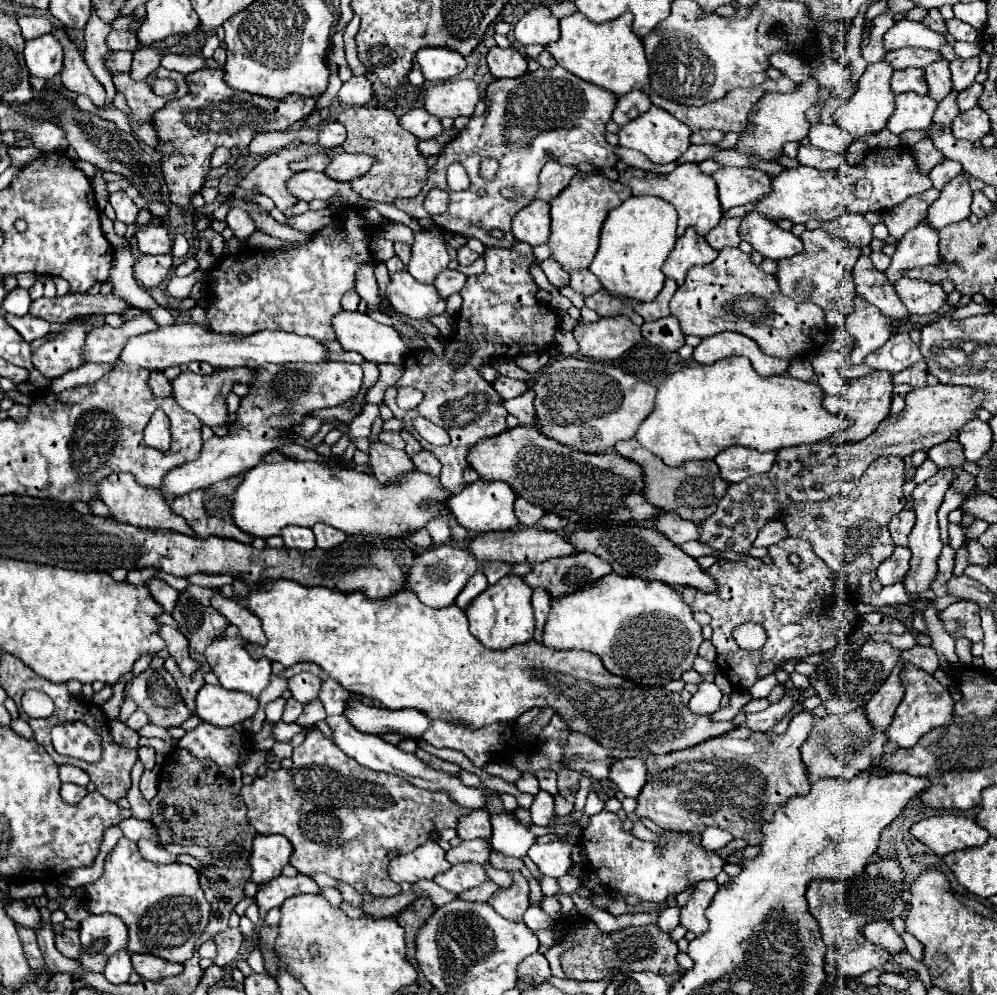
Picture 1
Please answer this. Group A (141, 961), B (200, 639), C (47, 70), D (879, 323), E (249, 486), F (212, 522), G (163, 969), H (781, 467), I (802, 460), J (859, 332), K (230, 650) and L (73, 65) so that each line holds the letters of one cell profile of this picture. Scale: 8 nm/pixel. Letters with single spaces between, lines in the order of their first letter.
A G
B
C
D J
E
F
H I
K
L

